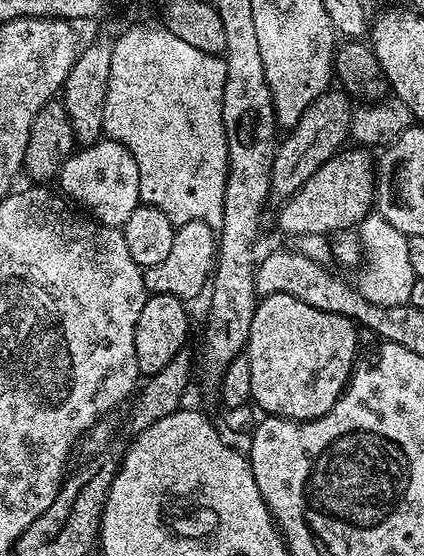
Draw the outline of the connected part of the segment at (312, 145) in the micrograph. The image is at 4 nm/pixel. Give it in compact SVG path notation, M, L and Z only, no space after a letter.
M329 88L322 96L318 96L318 100L314 104L310 104L310 108L306 108L306 112L302 112L302 120L298 120L298 124L291 127L290 132L285 133L288 135L285 138L283 135L279 139L276 155L270 168L270 186L268 188L268 196L273 203L282 204L290 196L294 196L294 192L298 192L298 188L302 188L302 184L306 184L306 180L310 180L310 176L314 176L314 172L318 172L318 168L322 168L322 164L326 164L326 160L333 158L349 141L353 109L354 102L351 102L342 91Z

